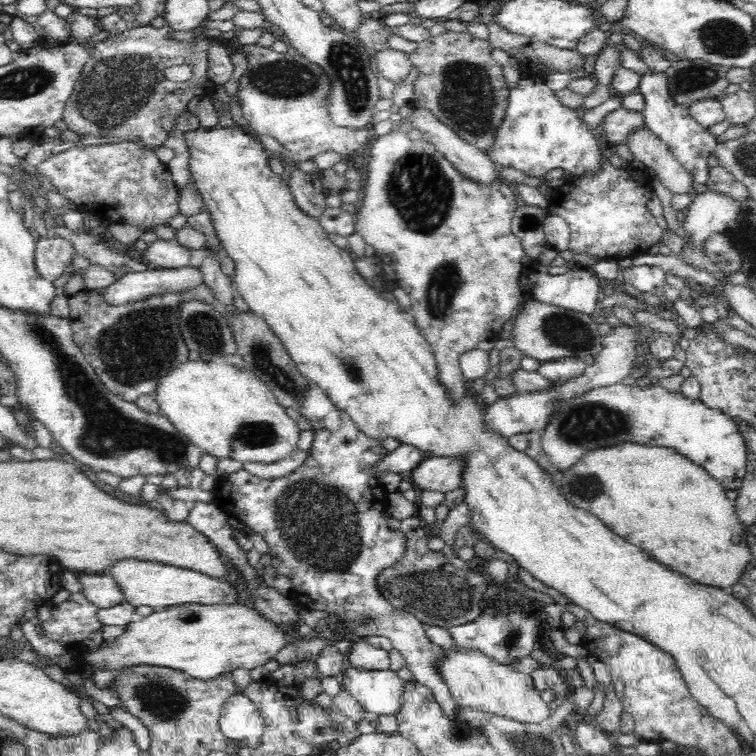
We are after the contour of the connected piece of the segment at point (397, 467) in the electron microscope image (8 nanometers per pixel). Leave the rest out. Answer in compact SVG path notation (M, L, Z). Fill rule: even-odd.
M400 444L396 450L390 452L386 458L376 464L375 474L377 474L378 479L389 472L407 476L424 460L426 460L426 456L420 448L415 448L410 444Z

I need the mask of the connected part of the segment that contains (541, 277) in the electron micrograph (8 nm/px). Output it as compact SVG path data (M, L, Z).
M571 265L568 272L560 275L548 273L545 267L541 267L528 275L528 288L533 294L532 298L546 304L576 310L576 312L588 315L596 315L598 296L600 296L600 291L602 291L604 285L594 273L578 265Z

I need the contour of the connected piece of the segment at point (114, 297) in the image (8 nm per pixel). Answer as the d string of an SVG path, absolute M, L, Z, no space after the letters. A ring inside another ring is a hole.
M153 268L130 271L112 284L99 289L99 300L106 306L124 306L146 300L153 294L175 292L202 284L199 268Z

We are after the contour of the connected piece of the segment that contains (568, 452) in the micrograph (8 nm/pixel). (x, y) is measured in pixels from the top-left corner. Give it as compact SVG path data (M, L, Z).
M624 383L613 384L606 388L596 388L568 404L562 404L542 436L542 450L548 455L550 463L559 473L564 472L578 462L587 449L618 444L619 441L636 440L639 444L656 444L674 448L678 455L686 456L690 463L698 465L711 478L714 478L724 490L738 490L742 487L747 474L746 440L738 425L720 411L712 410L700 400L690 400L681 392L668 392L658 384L640 386Z

